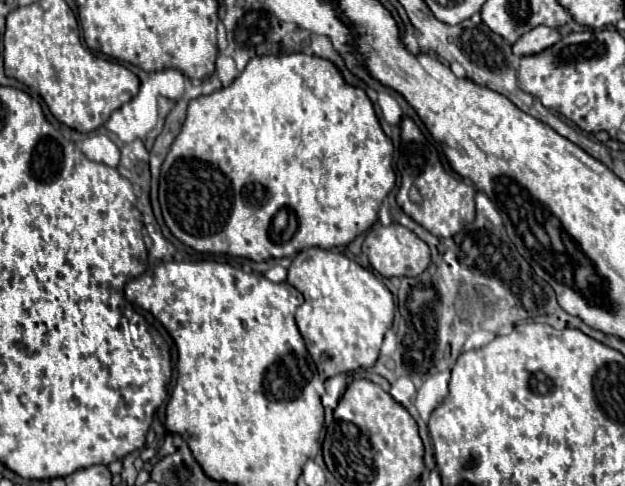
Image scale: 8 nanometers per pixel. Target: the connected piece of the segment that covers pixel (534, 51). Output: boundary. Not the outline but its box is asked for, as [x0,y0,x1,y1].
[512,27,562,57]

